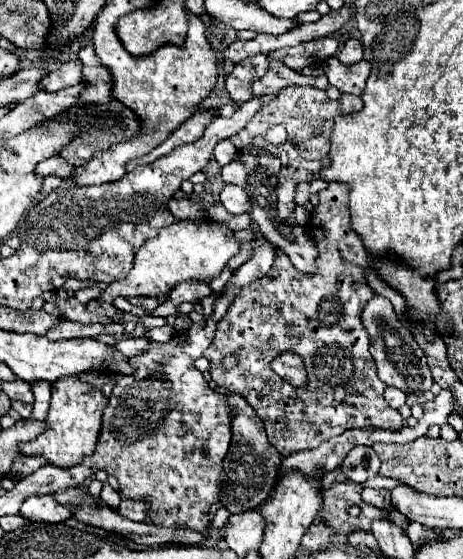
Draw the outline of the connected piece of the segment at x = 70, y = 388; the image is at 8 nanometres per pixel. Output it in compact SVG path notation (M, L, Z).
M74 376L52 382L48 428L36 440L20 444L20 452L26 456L42 454L50 464L60 468L70 468L82 462L84 456L90 456L96 450L98 434L102 428L102 412L106 404L108 404L108 398L102 394L100 388L90 388L90 384Z

